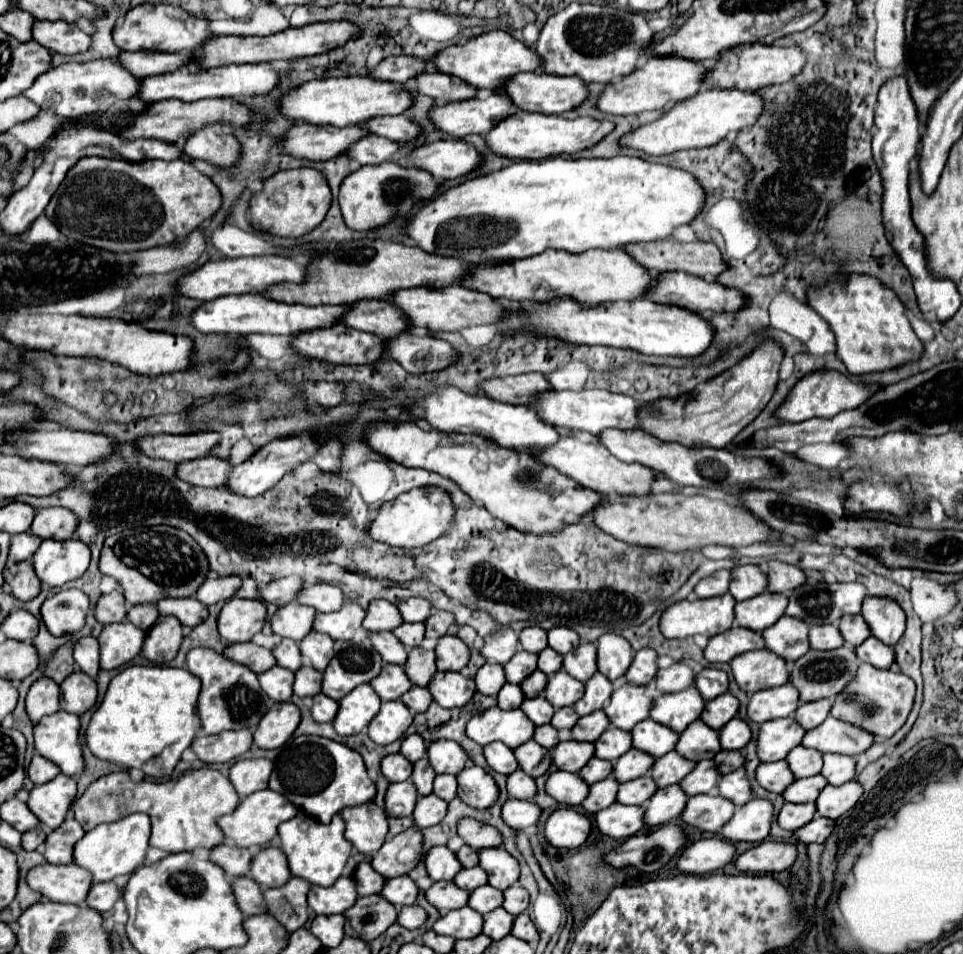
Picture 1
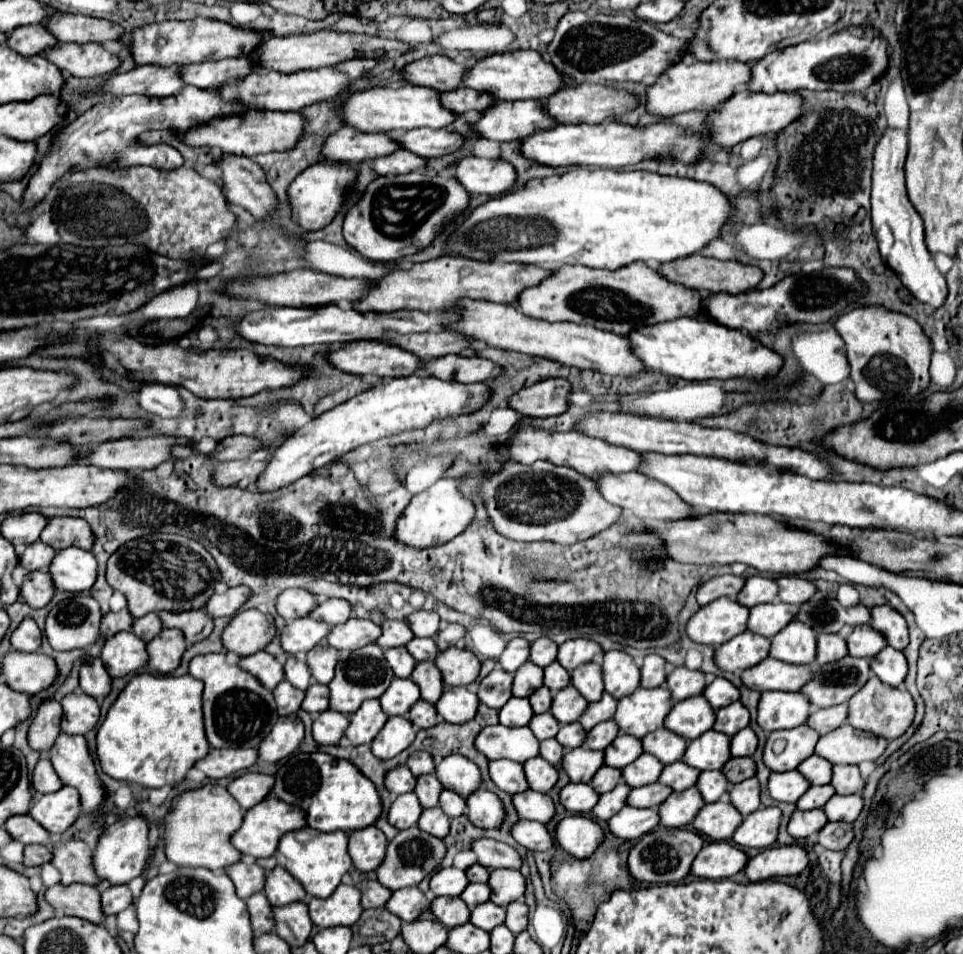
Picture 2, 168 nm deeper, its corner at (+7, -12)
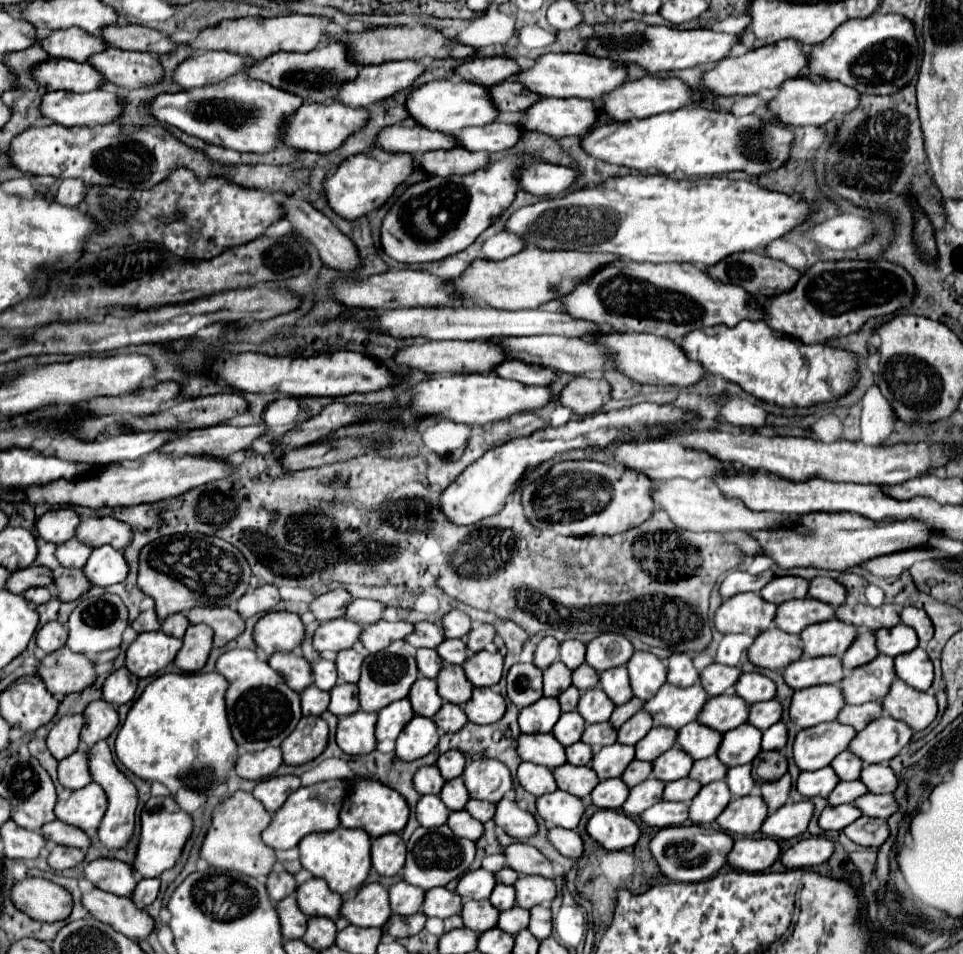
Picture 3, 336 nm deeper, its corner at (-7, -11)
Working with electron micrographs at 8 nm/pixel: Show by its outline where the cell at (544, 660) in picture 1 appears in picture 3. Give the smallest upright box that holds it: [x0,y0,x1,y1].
[572,664,598,692]

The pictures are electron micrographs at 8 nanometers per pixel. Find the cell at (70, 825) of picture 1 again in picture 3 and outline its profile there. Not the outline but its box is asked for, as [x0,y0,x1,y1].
[84,858,136,896]

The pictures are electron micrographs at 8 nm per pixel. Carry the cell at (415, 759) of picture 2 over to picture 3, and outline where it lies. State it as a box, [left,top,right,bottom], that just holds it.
[436,750,466,780]

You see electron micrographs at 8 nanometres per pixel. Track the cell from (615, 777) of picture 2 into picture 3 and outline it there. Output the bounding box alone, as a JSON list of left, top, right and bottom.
[622,760,652,788]

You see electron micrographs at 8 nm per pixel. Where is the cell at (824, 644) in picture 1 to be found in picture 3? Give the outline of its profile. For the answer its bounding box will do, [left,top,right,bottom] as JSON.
[842,632,878,672]

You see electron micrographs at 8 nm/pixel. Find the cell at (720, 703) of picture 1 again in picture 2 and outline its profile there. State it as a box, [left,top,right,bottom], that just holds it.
[714,701,750,735]

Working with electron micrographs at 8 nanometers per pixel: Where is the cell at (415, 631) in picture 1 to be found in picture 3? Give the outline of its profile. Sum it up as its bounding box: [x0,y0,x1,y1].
[436,640,466,664]

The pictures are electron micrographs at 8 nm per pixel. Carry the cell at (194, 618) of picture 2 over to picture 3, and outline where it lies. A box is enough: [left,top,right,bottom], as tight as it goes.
[186,608,244,646]

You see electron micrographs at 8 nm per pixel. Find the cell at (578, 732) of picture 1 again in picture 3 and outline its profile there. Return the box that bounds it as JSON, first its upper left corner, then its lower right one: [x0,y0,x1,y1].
[618,712,652,746]

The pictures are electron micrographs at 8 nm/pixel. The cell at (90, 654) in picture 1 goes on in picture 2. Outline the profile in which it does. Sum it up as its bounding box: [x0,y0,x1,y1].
[80,659,112,699]

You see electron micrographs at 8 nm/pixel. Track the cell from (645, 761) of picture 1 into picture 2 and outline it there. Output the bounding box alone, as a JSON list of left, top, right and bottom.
[622,753,664,787]

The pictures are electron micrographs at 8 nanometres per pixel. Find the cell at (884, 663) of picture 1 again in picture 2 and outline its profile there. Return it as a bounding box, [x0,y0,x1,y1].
[870,647,908,687]

